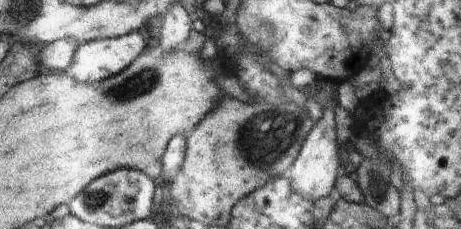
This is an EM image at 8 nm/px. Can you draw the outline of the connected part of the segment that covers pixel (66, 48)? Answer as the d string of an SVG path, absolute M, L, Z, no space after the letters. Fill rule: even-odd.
M64 38L46 44L38 55L38 61L45 71L65 72L72 61L79 43L74 38Z

